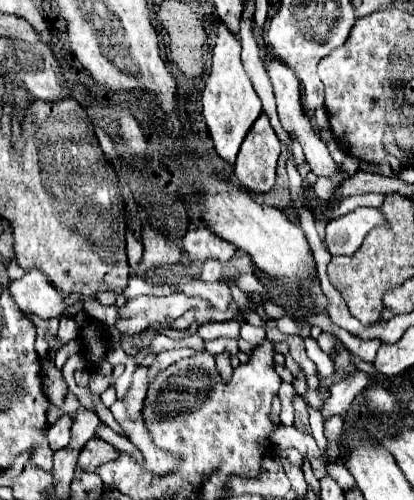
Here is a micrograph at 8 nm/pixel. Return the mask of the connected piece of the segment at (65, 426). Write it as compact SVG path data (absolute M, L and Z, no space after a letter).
M64 414L64 416L58 418L56 424L52 424L52 426L48 428L46 438L48 438L52 450L60 450L60 448L68 446L68 440L70 440L70 426L72 426L72 420L70 420L68 414Z

